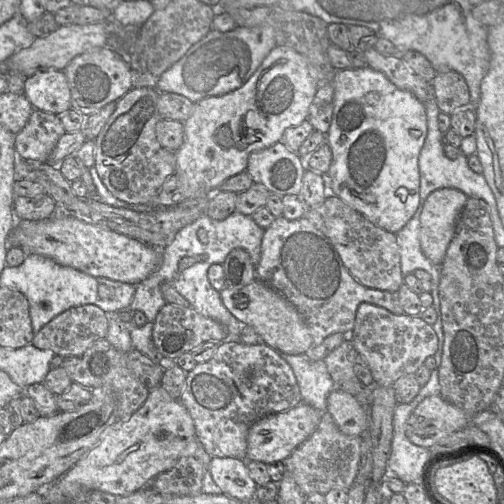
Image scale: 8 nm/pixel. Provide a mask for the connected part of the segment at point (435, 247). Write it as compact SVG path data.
M448 187L433 191L425 200L420 215L421 249L439 268L467 199L462 191Z

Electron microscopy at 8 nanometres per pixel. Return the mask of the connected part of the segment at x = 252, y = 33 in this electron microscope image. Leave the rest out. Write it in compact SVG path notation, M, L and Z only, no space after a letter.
M269 25L237 26L227 32L211 29L161 75L156 89L160 93L171 92L183 95L194 103L207 97L230 93L250 79L276 46L274 29Z

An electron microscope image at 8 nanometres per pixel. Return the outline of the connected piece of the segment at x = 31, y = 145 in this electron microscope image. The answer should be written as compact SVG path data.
M34 109L25 127L15 135L17 155L31 162L49 162L58 140L66 133L60 117Z

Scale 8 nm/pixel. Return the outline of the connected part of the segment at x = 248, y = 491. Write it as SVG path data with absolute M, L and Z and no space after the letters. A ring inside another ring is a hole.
M213 457L209 471L213 481L226 496L241 502L255 498L257 484L250 477L246 459Z

